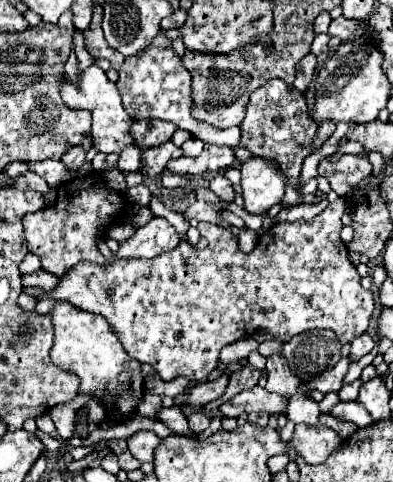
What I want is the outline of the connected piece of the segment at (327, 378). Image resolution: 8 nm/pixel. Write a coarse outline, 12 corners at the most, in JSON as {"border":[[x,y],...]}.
{"border":[[350,356],[340,358],[334,368],[322,372],[302,394],[310,388],[326,392],[338,392],[348,372]]}

